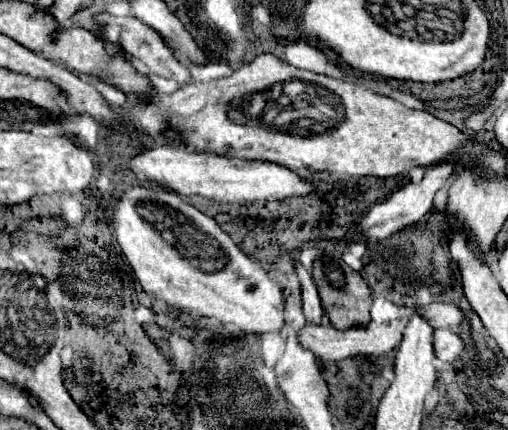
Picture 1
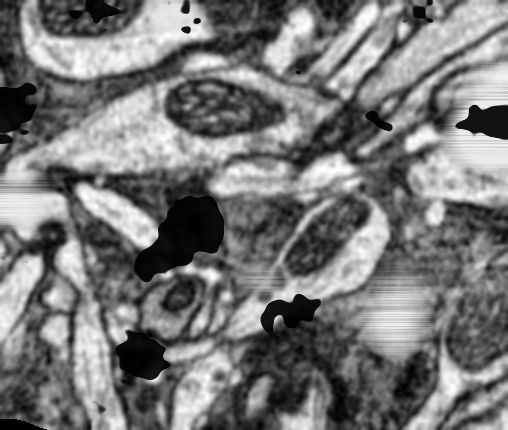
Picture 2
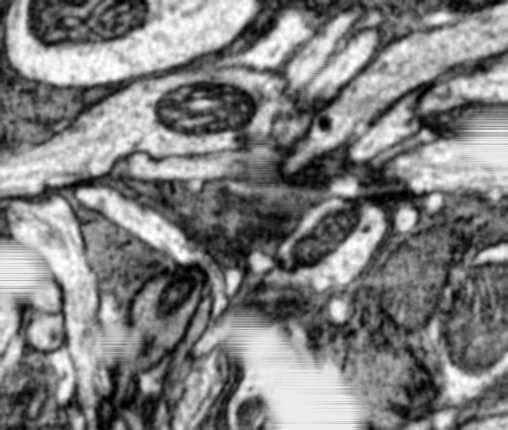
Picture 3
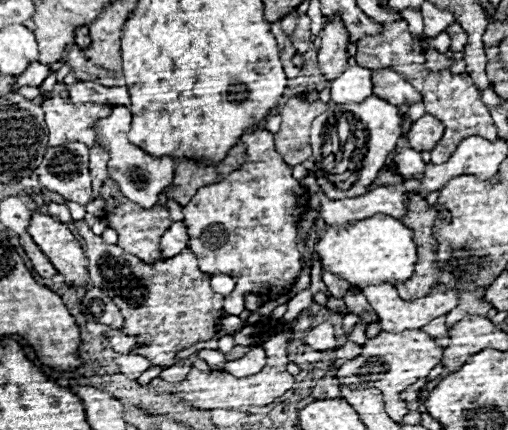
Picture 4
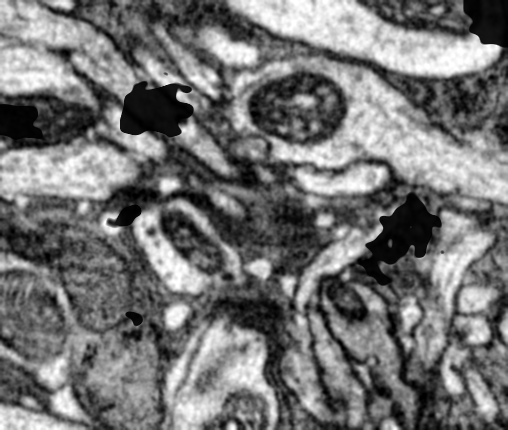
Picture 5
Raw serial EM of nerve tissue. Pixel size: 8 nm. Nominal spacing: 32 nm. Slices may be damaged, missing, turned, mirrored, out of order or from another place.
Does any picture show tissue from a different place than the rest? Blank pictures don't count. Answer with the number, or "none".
4

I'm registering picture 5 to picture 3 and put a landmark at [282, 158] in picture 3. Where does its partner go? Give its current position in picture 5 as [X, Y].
[223, 155]

